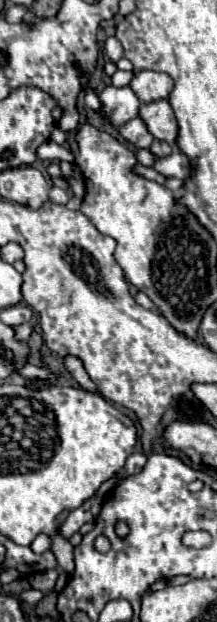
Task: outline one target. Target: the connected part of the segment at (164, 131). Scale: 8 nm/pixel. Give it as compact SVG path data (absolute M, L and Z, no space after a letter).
M166 99L140 105L140 119L146 123L148 131L156 139L170 143L172 147L176 145L178 125L176 125L174 111L172 111L172 107L170 107L170 103Z

